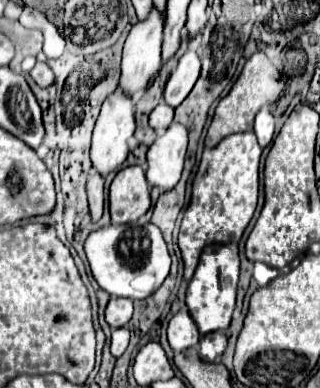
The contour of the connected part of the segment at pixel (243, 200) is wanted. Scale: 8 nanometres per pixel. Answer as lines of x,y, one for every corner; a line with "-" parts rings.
253,132
231,134
223,138
215,148
205,148
199,170
192,183
189,208
185,210
179,248
184,264
184,280
190,281
199,264
199,254
207,244
215,242
239,242
253,212
257,208
259,190
259,158
261,146

